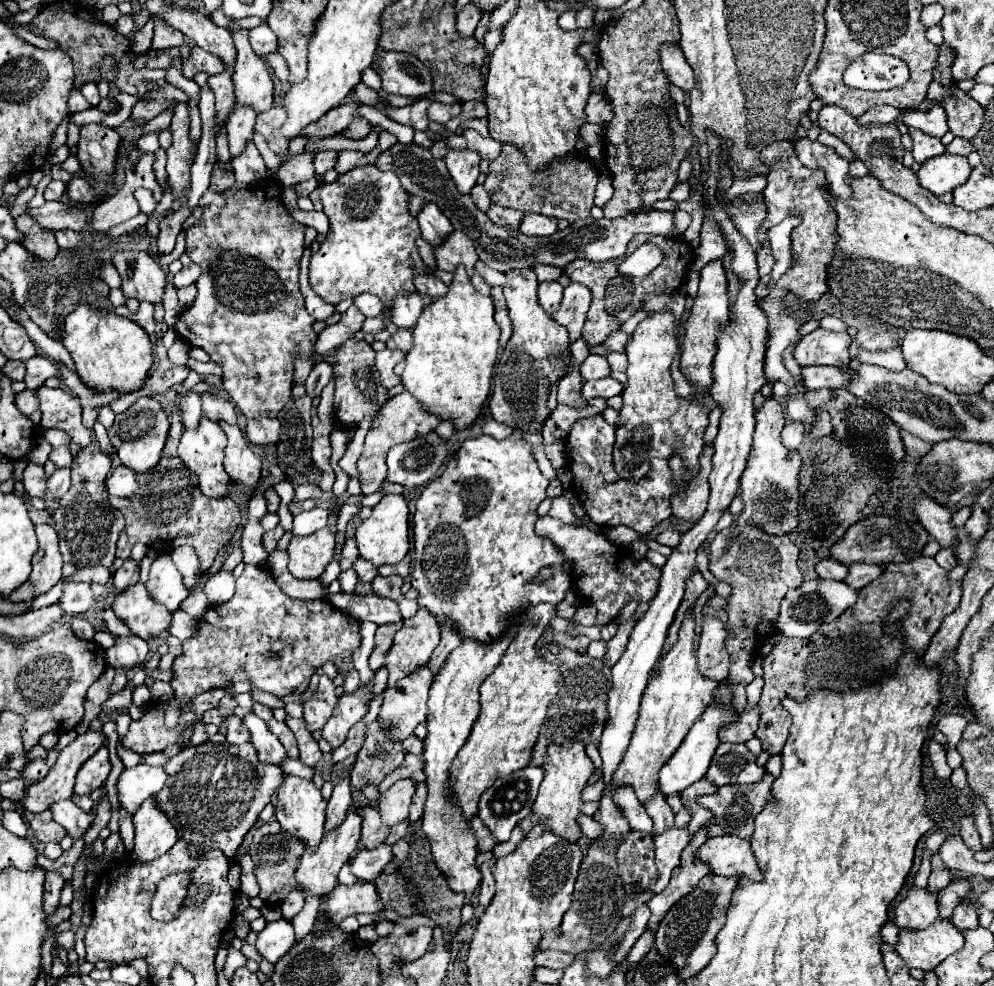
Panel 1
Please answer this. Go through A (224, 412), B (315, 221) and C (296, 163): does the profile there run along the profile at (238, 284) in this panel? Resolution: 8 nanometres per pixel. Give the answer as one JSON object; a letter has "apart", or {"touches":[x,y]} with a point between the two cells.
{"A":{"touches":[234,403]},"B":{"touches":[295,218]},"C":{"touches":[278,183]}}

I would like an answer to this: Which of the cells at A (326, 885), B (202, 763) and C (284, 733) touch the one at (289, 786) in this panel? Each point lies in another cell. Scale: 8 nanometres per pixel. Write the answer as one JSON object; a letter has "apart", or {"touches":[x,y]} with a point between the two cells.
{"A":{"touches":[317,846]},"B":{"touches":[278,787]},"C":"apart"}

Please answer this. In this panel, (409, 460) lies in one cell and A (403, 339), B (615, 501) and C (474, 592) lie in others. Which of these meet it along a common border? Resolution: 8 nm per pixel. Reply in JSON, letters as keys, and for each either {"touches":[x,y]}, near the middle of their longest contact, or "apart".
{"A":"apart","B":"apart","C":{"touches":[440,471]}}

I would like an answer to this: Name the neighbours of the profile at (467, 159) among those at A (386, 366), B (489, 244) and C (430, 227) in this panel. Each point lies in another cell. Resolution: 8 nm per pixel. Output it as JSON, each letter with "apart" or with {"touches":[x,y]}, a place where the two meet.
{"A":"apart","B":{"touches":[453,180]},"C":"apart"}

